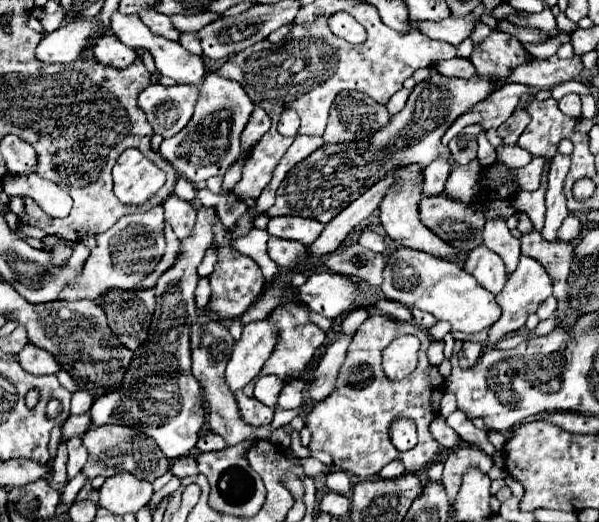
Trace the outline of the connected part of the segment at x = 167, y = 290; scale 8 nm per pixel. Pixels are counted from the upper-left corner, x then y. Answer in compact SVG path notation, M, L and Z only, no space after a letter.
M199 207L191 239L185 239L181 243L181 255L177 257L177 263L169 271L165 271L155 285L157 305L147 339L141 343L139 349L133 351L133 359L127 367L121 385L115 391L97 397L89 411L93 425L117 423L137 427L145 435L153 437L161 451L171 459L179 459L191 453L199 439L199 431L205 423L205 403L201 395L201 385L191 375L189 333L197 315L193 301L193 291L199 281L197 267L213 241L215 223L215 209Z

